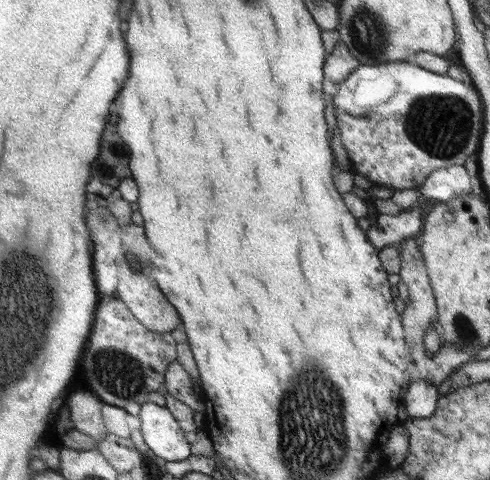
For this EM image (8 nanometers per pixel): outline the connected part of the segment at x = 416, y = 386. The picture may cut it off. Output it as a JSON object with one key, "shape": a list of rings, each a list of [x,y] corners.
{"shape":[[[416,380],[408,388],[407,396],[403,402],[406,404],[408,419],[428,418],[436,411],[438,403],[438,387],[430,385],[426,380]]]}

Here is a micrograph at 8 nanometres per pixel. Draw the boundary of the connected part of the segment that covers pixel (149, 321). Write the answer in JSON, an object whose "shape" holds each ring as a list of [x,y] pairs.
{"shape":[[[130,266],[120,268],[120,292],[117,297],[141,324],[151,332],[172,332],[180,322],[179,312],[167,299],[154,280],[132,272]]]}

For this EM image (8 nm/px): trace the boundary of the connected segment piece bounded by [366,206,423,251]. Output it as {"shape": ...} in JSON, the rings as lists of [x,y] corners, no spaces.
{"shape":[[[418,206],[408,212],[400,210],[396,216],[380,214],[366,234],[376,250],[381,251],[386,246],[396,245],[416,235],[422,228],[422,206]]]}

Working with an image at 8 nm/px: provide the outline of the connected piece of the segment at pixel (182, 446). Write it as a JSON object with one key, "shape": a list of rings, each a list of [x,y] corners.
{"shape":[[[149,401],[142,404],[139,418],[143,438],[156,456],[165,462],[181,462],[190,458],[191,444],[169,408]]]}

